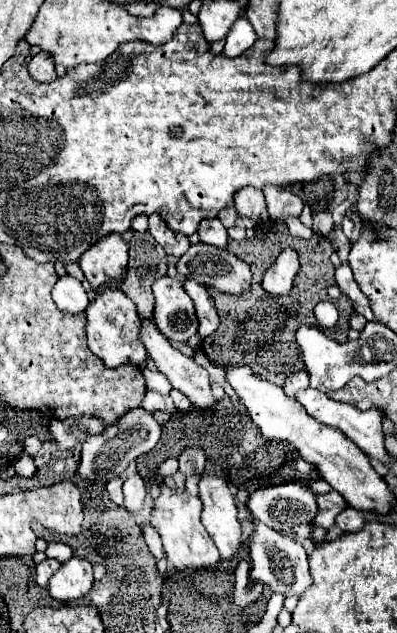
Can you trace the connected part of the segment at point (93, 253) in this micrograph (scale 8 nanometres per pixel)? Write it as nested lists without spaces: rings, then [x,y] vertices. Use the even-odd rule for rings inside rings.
[[[109,233],[103,239],[99,239],[83,257],[77,261],[79,267],[85,273],[85,279],[97,289],[99,285],[125,277],[125,267],[127,267],[127,245],[121,239],[119,233]]]

